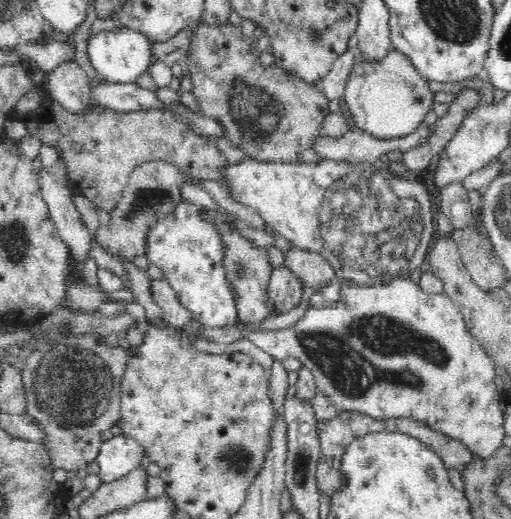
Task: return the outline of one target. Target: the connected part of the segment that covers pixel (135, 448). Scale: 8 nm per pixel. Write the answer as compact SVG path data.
M117 434L101 441L96 458L102 483L114 482L140 467L144 449L139 442L129 436Z

